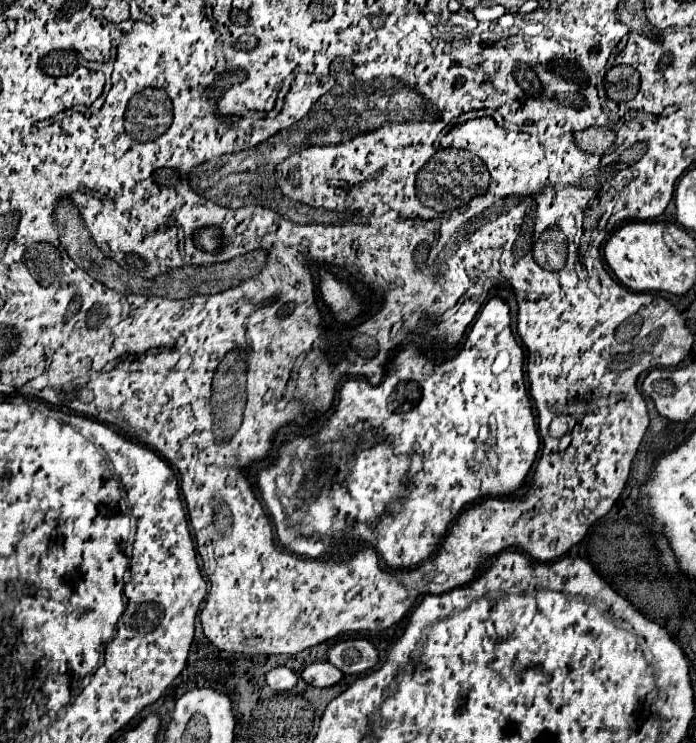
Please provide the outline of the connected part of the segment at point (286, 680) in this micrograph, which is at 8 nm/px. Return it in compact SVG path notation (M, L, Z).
M285 666L273 668L271 672L267 672L265 678L267 678L267 684L271 686L271 690L275 690L275 692L289 692L289 690L293 690L293 688L297 686L297 682L299 682L297 672L289 670L289 668L285 668Z

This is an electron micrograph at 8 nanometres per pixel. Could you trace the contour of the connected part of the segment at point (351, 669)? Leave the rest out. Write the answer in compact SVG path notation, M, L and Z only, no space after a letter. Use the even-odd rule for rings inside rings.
M365 638L341 640L327 652L327 660L345 674L361 674L377 666L379 652Z

